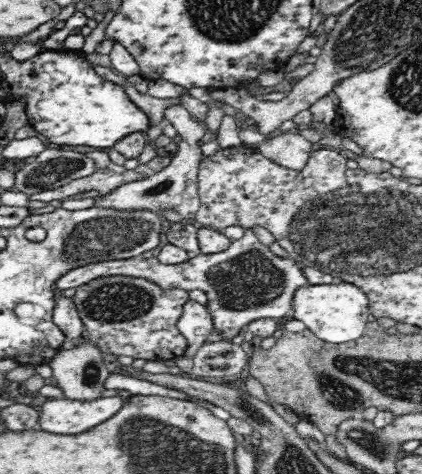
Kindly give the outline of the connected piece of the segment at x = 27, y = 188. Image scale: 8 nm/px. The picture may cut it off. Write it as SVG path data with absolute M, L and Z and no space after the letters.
M44 149L35 157L28 157L28 162L14 171L14 184L18 192L29 197L46 190L56 190L77 178L94 174L94 160L84 153L60 149Z

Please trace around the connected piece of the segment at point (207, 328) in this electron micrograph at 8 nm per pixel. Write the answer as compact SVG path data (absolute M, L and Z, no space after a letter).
M190 299L184 304L176 326L188 339L188 348L184 355L192 357L198 347L208 340L208 335L214 332L214 319L206 310L206 305Z

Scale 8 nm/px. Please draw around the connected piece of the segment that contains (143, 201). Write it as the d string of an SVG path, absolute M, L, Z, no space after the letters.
M182 105L166 109L164 118L174 125L180 137L177 151L168 167L144 180L117 186L110 192L100 195L94 199L94 207L111 208L116 212L156 212L158 214L164 210L174 210L182 216L184 221L195 223L195 216L200 206L197 173L203 157L198 140L203 137L205 131Z

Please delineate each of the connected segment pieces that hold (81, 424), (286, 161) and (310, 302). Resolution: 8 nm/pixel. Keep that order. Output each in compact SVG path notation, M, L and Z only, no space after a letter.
M116 396L96 400L49 399L42 404L39 418L42 428L54 434L78 434L94 428L122 409L125 400Z
M277 131L258 143L256 149L285 168L302 170L315 146L300 133Z
M342 281L299 288L293 298L292 317L304 322L306 328L320 340L333 345L356 340L362 336L368 323L374 323L366 294L357 286Z

